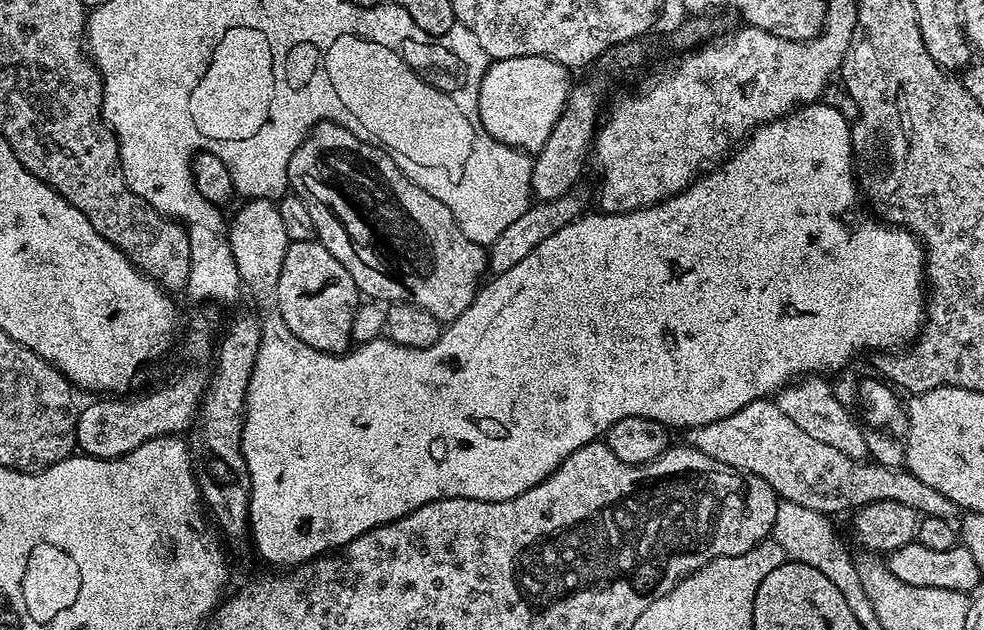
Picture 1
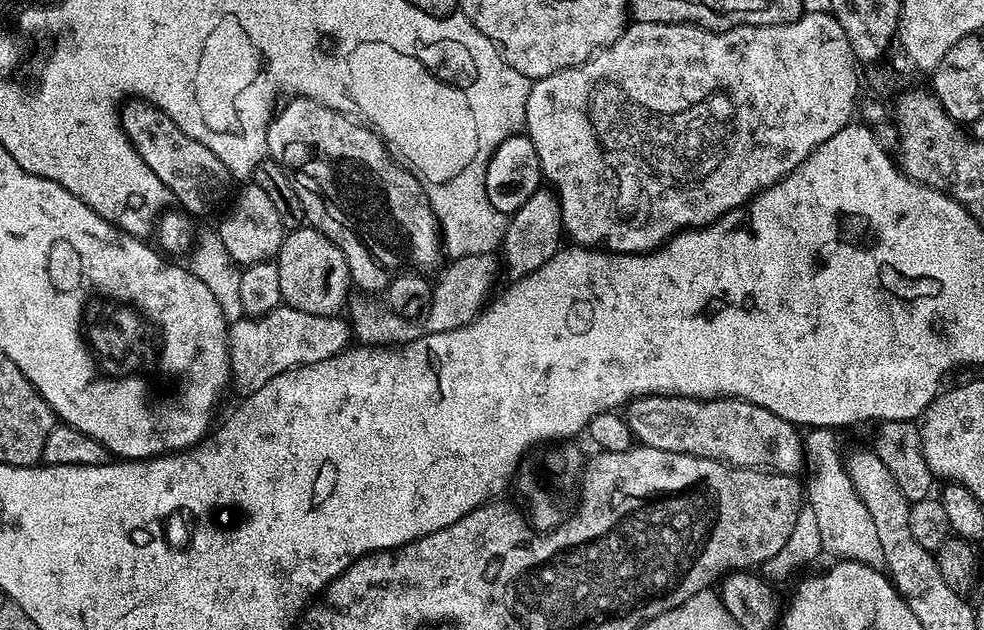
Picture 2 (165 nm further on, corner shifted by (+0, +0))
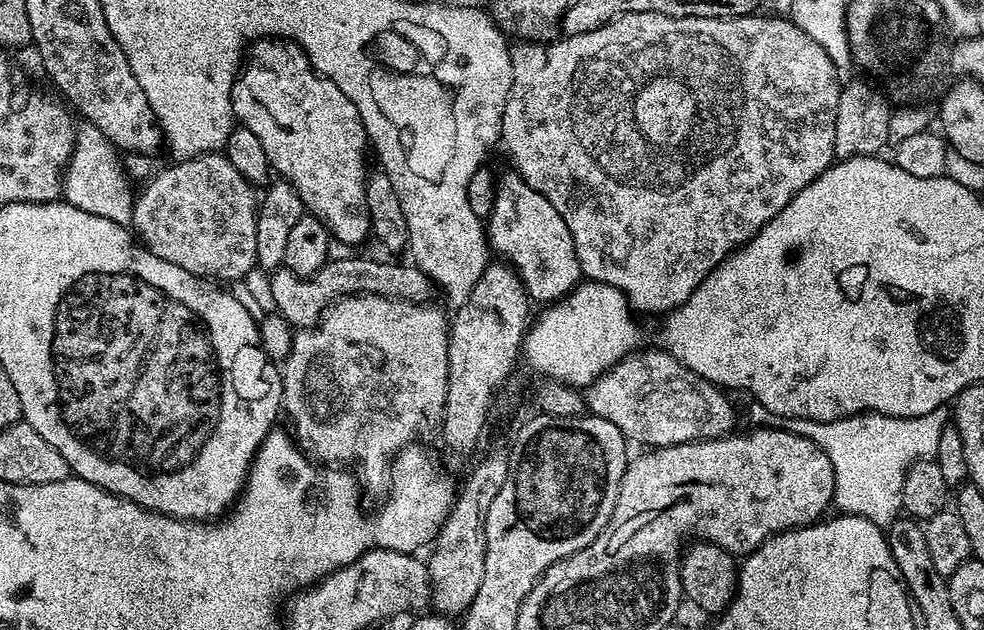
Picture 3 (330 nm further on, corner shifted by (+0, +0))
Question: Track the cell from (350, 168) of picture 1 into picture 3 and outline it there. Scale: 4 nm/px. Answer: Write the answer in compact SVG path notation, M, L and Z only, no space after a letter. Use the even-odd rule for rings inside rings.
M279 38L258 40L247 49L246 56L246 63L241 67L232 87L233 117L239 121L243 128L250 130L250 134L256 135L258 142L262 142L262 150L266 150L266 158L269 165L274 169L275 175L287 180L288 183L294 186L294 190L298 190L305 209L311 215L316 216L337 241L351 246L358 246L364 239L369 239L370 236L370 221L368 219L368 207L366 206L366 184L370 172L369 169L364 169L364 151L369 151L370 141L368 131L364 128L364 123L354 106L354 102L350 102L350 98L346 98L346 94L342 94L342 90L338 90L338 86L334 86L334 82L330 82L325 76L319 76L314 71L311 62L308 60L308 55L296 45L295 40L282 40Z

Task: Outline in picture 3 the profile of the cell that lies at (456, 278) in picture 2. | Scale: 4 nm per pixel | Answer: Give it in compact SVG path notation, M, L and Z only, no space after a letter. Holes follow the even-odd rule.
M353 254L341 260L329 259L312 276L299 276L290 269L281 266L271 273L272 281L268 292L272 295L275 311L293 329L315 328L321 316L338 300L345 296L388 296L391 300L411 300L413 304L431 301L434 293L432 279L420 268L411 263L383 264L380 260L371 260L368 256Z

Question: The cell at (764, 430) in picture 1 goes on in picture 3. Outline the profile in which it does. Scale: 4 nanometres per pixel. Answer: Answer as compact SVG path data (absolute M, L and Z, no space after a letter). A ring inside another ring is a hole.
M637 350L589 384L586 389L587 411L593 416L614 422L614 426L622 430L625 440L633 445L644 444L640 446L649 449L669 448L672 444L689 444L699 440L717 440L720 436L729 435L737 427L736 408L728 401L729 393L694 374L694 370L675 360L666 350L659 351Z

